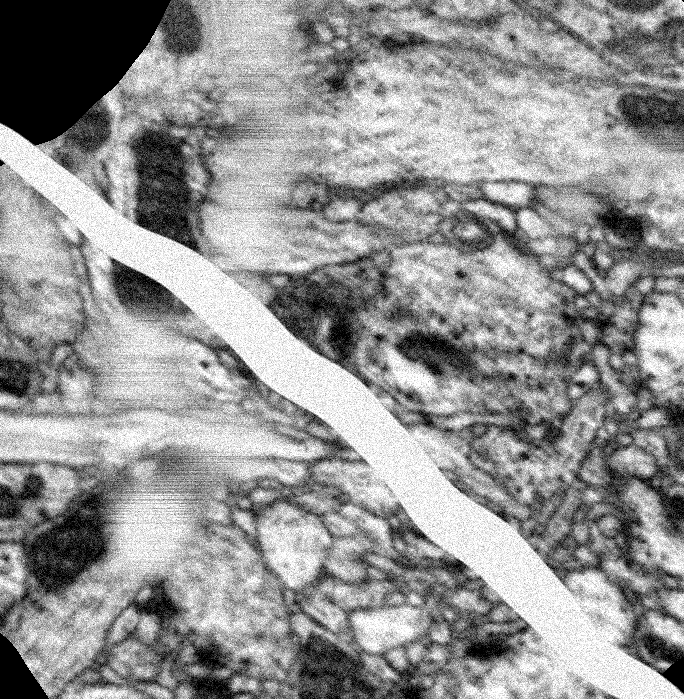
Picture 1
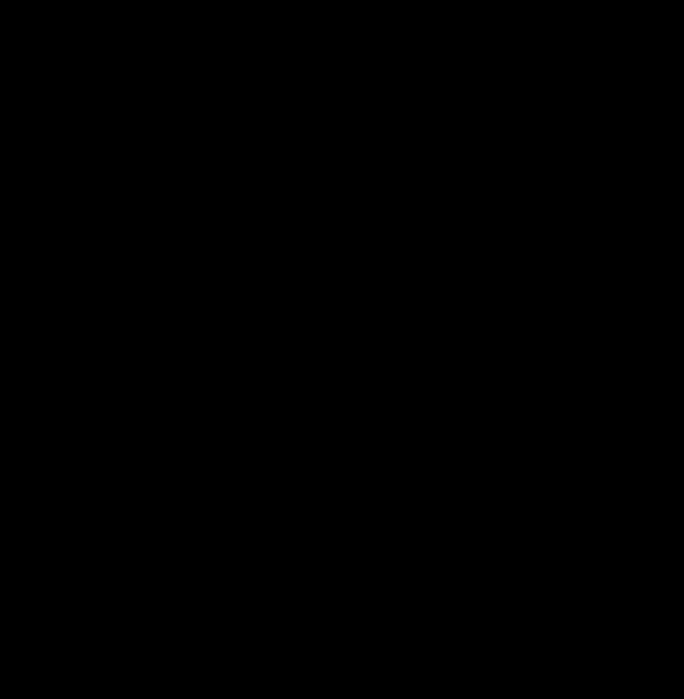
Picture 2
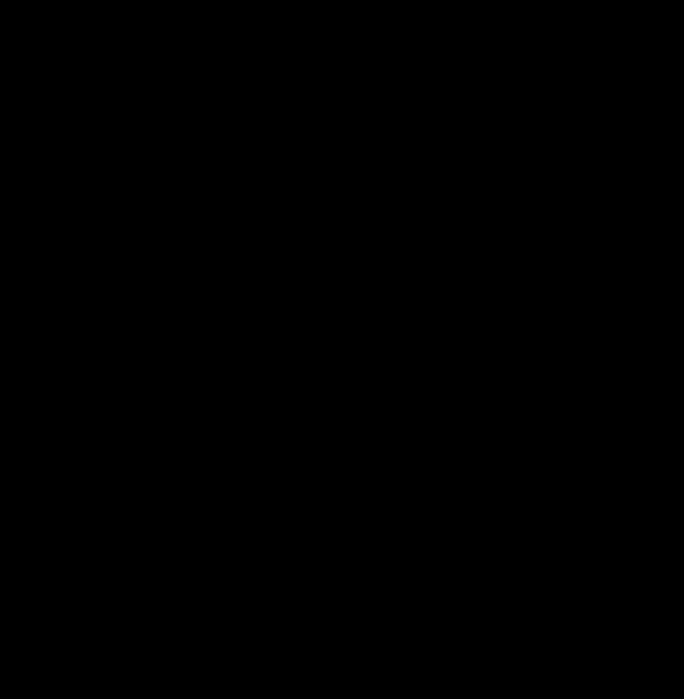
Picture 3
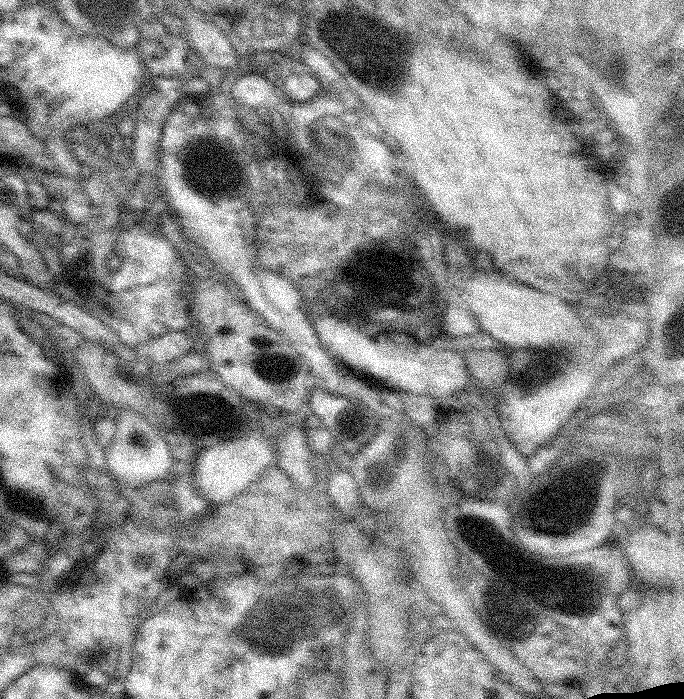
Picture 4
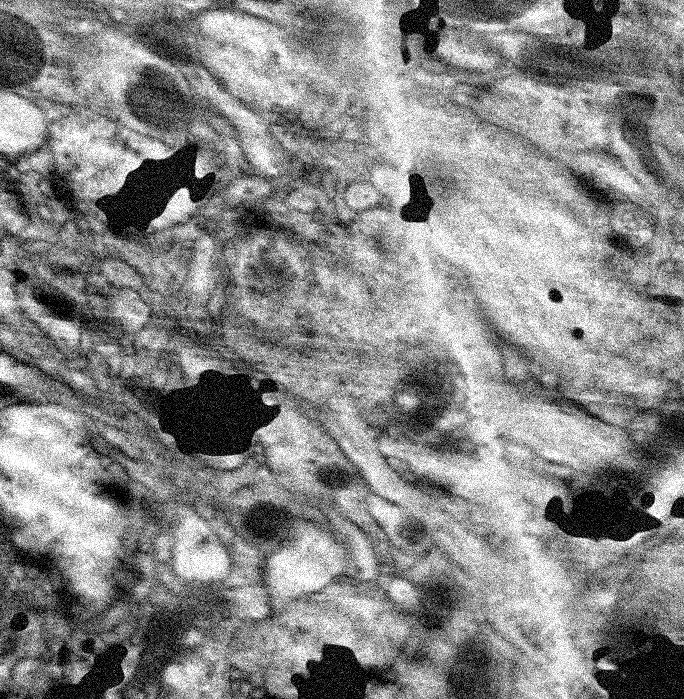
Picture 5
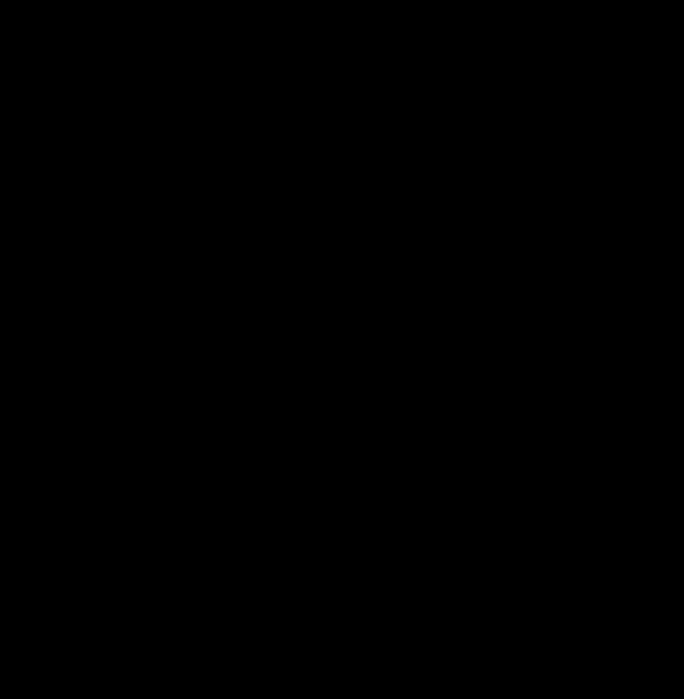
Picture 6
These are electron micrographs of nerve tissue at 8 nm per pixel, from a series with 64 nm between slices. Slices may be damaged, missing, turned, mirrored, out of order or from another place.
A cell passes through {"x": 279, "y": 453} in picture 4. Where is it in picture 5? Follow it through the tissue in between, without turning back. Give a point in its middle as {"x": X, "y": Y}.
{"x": 363, "y": 561}

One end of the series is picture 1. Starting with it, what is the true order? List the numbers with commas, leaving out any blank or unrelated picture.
1, 5, 4

